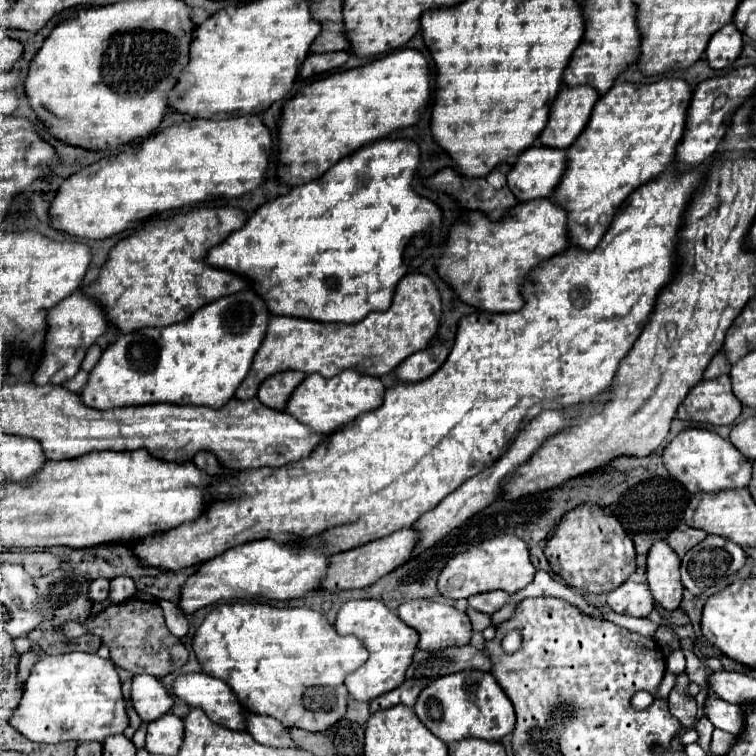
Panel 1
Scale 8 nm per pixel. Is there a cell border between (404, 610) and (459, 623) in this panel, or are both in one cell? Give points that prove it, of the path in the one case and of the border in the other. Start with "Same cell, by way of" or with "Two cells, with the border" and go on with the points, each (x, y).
Same cell, by way of (412, 621)

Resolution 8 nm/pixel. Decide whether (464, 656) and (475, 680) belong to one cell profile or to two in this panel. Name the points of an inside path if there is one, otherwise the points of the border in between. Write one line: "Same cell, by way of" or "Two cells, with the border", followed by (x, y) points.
Two cells, with the border (413, 708), (421, 691), (435, 681), (435, 679), (443, 677), (443, 675), (462, 670), (490, 672)

